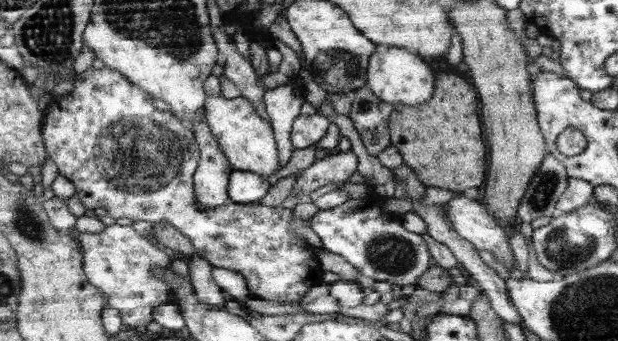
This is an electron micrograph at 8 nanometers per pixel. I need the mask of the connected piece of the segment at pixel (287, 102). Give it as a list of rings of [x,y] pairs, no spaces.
[[[285,83],[277,88],[265,90],[262,100],[265,104],[265,112],[271,118],[270,124],[279,148],[281,169],[288,163],[291,152],[295,149],[290,133],[292,123],[295,122],[296,118],[301,117],[300,110],[305,99],[295,84]]]

